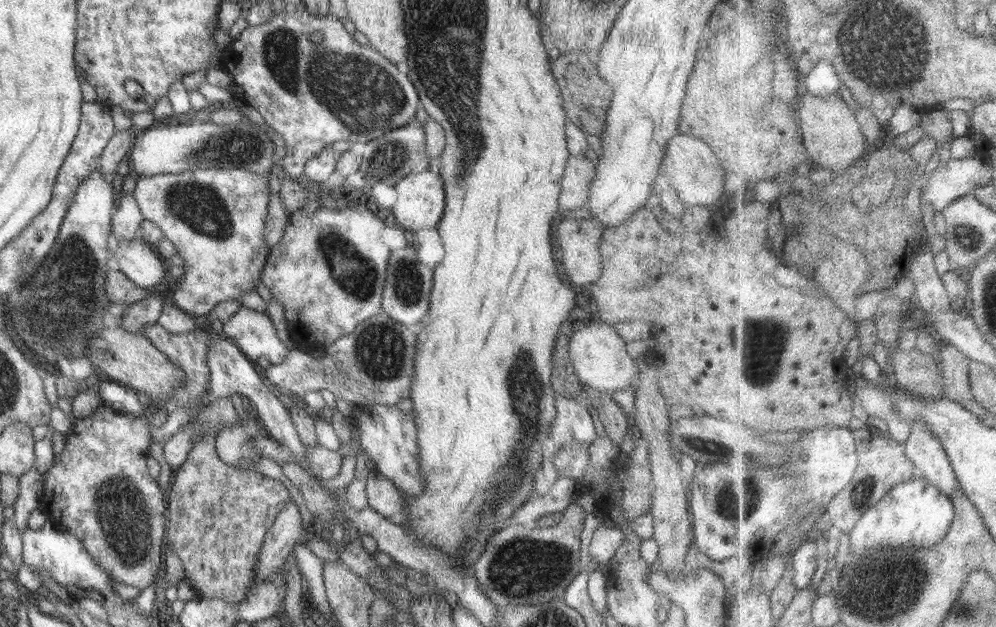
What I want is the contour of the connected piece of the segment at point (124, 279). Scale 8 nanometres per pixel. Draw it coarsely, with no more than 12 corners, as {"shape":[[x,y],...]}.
{"shape":[[106,271],[110,303],[131,305],[150,291],[122,271]]}

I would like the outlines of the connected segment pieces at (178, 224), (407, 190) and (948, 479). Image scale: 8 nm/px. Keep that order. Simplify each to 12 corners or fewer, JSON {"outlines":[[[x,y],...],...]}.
{"outlines":[[[271,172],[140,177],[142,217],[184,261],[169,303],[256,290]],[[435,170],[407,174],[391,208],[403,229],[434,228],[445,194]],[[928,422],[907,441],[919,474],[945,494],[960,479],[943,441]]]}

